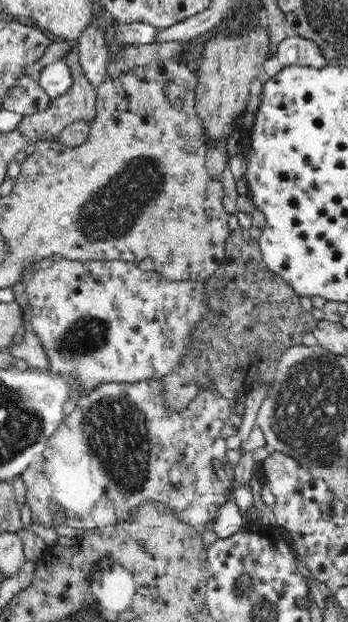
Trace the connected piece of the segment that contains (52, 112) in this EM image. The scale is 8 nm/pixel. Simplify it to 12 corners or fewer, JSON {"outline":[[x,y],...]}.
{"outline":[[78,47],[63,60],[73,84],[45,112],[22,118],[27,144],[55,140],[69,124],[97,114],[96,90]]}

